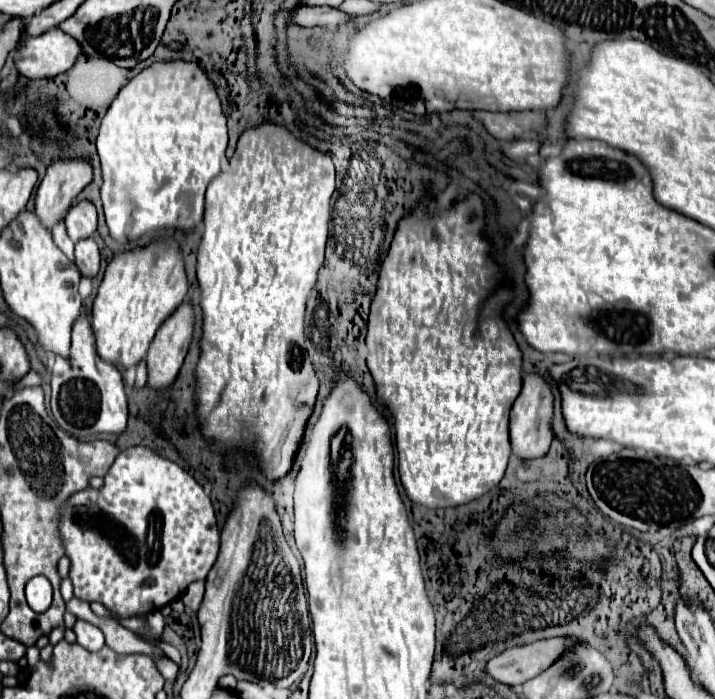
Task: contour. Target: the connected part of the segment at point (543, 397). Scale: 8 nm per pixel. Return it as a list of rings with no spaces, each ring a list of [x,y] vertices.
[[[528,374],[524,378],[522,392],[516,398],[510,412],[510,444],[512,444],[512,452],[520,460],[528,462],[528,460],[546,456],[550,442],[554,440],[552,430],[550,430],[550,418],[552,418],[552,392],[540,376]]]

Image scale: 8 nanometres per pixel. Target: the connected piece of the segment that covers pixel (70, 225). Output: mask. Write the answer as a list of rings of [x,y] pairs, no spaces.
[[[82,200],[66,214],[66,232],[72,242],[90,238],[96,232],[96,208],[92,202]]]

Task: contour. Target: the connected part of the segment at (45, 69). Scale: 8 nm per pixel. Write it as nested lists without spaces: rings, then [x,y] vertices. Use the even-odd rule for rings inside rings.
[[[50,28],[40,36],[26,36],[12,54],[12,62],[24,78],[52,78],[76,62],[78,42],[58,28]]]

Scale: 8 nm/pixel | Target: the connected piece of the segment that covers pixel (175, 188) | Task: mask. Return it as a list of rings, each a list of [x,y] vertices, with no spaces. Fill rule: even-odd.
[[[156,62],[150,68],[146,68],[144,72],[140,72],[136,78],[132,78],[114,98],[114,102],[110,104],[102,126],[100,126],[100,134],[96,140],[98,146],[98,156],[100,156],[100,164],[102,164],[102,176],[104,176],[104,184],[100,188],[102,192],[102,204],[104,204],[104,214],[106,214],[106,224],[110,230],[110,236],[114,242],[118,244],[128,244],[128,242],[136,242],[142,238],[142,234],[154,232],[154,230],[180,230],[180,232],[192,232],[200,222],[202,222],[202,212],[204,212],[204,192],[208,188],[208,184],[212,182],[214,176],[220,174],[222,168],[222,158],[226,154],[226,146],[228,146],[228,130],[226,130],[226,116],[222,112],[220,106],[220,98],[214,90],[214,86],[210,84],[208,76],[204,74],[204,70],[198,64],[192,62]]]

